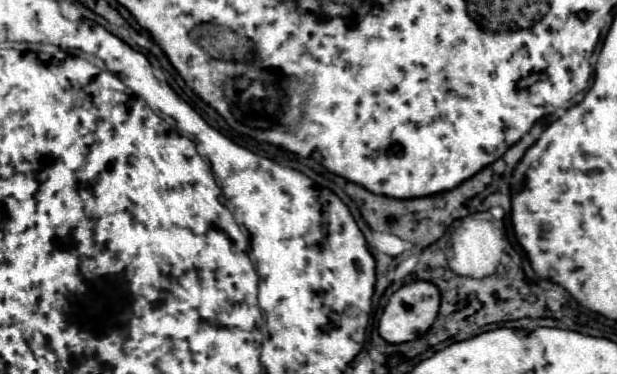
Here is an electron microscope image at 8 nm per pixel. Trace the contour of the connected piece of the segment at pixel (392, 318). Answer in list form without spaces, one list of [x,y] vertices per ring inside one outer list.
[[[427,281],[407,283],[391,295],[391,299],[383,311],[383,317],[379,321],[379,335],[391,345],[413,341],[413,339],[421,337],[433,325],[437,311],[439,311],[439,293],[433,283],[427,283]]]

